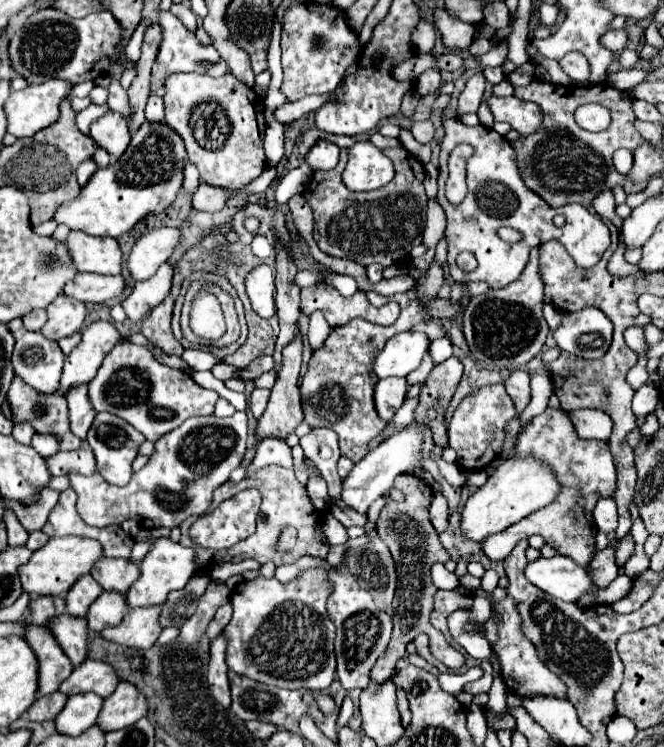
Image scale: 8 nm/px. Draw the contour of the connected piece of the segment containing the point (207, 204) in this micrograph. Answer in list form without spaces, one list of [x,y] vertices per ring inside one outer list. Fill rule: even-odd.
[[[201,183],[197,187],[195,195],[193,195],[193,209],[199,209],[199,211],[221,211],[231,195],[235,195],[235,191],[229,191],[229,189],[223,189],[223,187],[215,187],[215,185],[209,185],[209,183]]]

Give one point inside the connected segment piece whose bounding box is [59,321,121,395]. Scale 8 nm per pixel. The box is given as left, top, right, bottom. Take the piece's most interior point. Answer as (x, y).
(97, 340)

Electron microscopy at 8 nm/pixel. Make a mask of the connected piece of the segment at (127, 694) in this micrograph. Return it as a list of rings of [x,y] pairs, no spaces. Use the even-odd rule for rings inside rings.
[[[119,681],[115,693],[105,699],[97,725],[103,727],[103,731],[125,729],[137,723],[141,717],[145,717],[147,711],[149,711],[147,697],[137,687],[133,687],[133,683]]]

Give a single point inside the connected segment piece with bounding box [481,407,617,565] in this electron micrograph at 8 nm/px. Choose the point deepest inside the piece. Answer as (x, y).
(584, 466)

